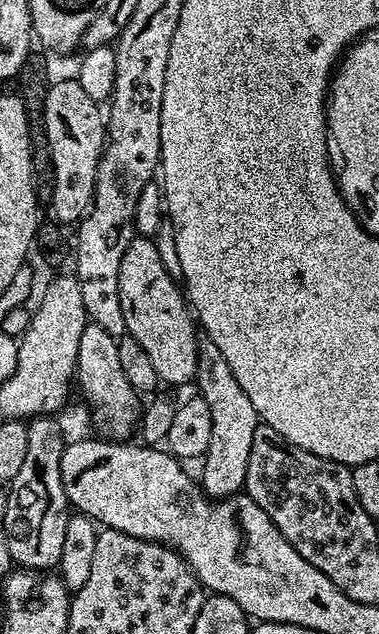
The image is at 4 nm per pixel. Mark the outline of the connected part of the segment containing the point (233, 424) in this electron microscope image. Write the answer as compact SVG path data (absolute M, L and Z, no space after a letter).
M204 337L198 338L197 341L196 387L196 394L203 401L207 401L207 409L211 409L211 445L207 445L199 463L200 490L202 487L213 501L240 495L245 489L247 461L251 461L251 441L255 437L259 420L255 405L251 405L251 400L247 398L247 393L243 393L239 381L235 381L231 365L227 365L227 361L223 361L223 353L215 349L215 341Z

